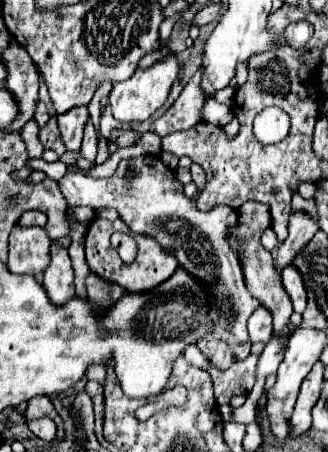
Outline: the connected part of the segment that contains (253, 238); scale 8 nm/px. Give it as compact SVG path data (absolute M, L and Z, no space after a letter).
M248 201L248 203L244 203L238 209L238 221L236 221L236 225L232 225L228 229L228 241L230 241L230 247L238 253L240 261L242 261L242 271L244 271L246 287L274 315L274 331L282 331L286 327L286 323L290 321L292 303L290 303L288 293L282 287L280 273L276 271L276 265L274 265L272 255L266 249L262 249L262 245L260 245L260 237L262 237L264 229L270 227L270 223L269 207L257 201Z

